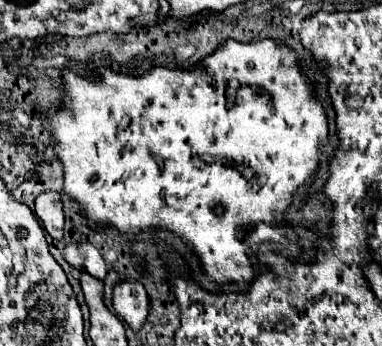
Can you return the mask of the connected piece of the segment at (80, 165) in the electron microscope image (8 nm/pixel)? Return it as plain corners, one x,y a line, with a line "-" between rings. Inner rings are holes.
229,39
211,57
203,59
205,65
201,65
199,71
177,71
177,69
167,69
167,67
153,67
149,73
145,73
141,77
131,77
131,75
115,73
111,69
97,69
97,73
101,75
99,81
93,81
93,79
75,75
71,71
65,71
63,81
65,81
67,95
63,99
63,107
57,113
53,113
49,117
49,121
45,121
45,127
57,139
55,153
57,155
61,153
59,161
63,163
63,169
65,169
63,193
73,197
83,207
89,221
105,221
105,223
117,227
123,233
149,231
149,227
155,227
155,225
161,225
169,231
177,233
199,255
199,259
203,263
203,271
209,279
209,287
213,287
215,283
227,283
227,281
249,283
253,279
253,267
251,267
251,259
249,259
249,251
251,251
253,243
249,243
249,237
253,237
255,243
265,243
265,241
283,243
281,233
271,233
273,231
271,229
271,215
275,215
277,211
285,211
285,207
287,207
289,199
293,197
295,189
305,189
305,191
309,189
311,175
317,171
317,165
319,165
319,157
317,157
319,147
327,141
327,115
325,115
321,103
315,97
309,95
309,83
299,73
297,61
293,61
293,65
281,67
281,53
283,53
281,45
277,45
271,39
253,41
253,43
239,43
239,41
-
239,165
241,167
251,167
255,177
253,179
239,179
239,169
233,169
233,167
239,167
-
215,205
225,207
223,215
217,215
213,211
-
239,227
243,227
245,233
247,233
243,241
241,241

